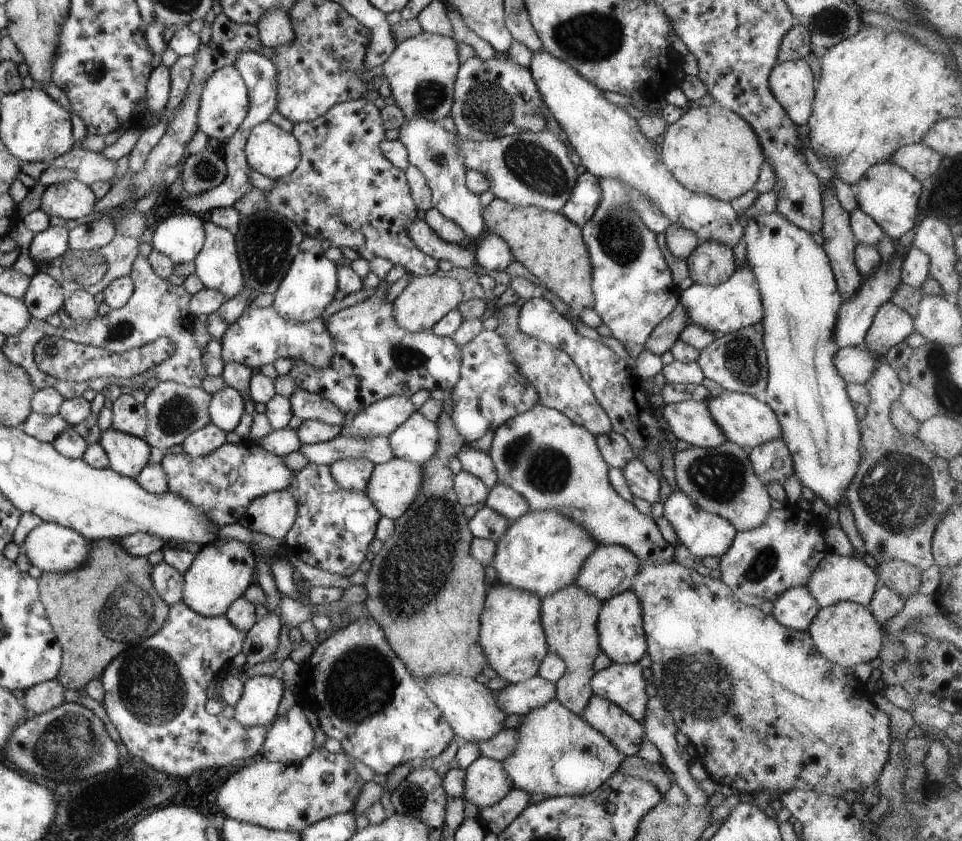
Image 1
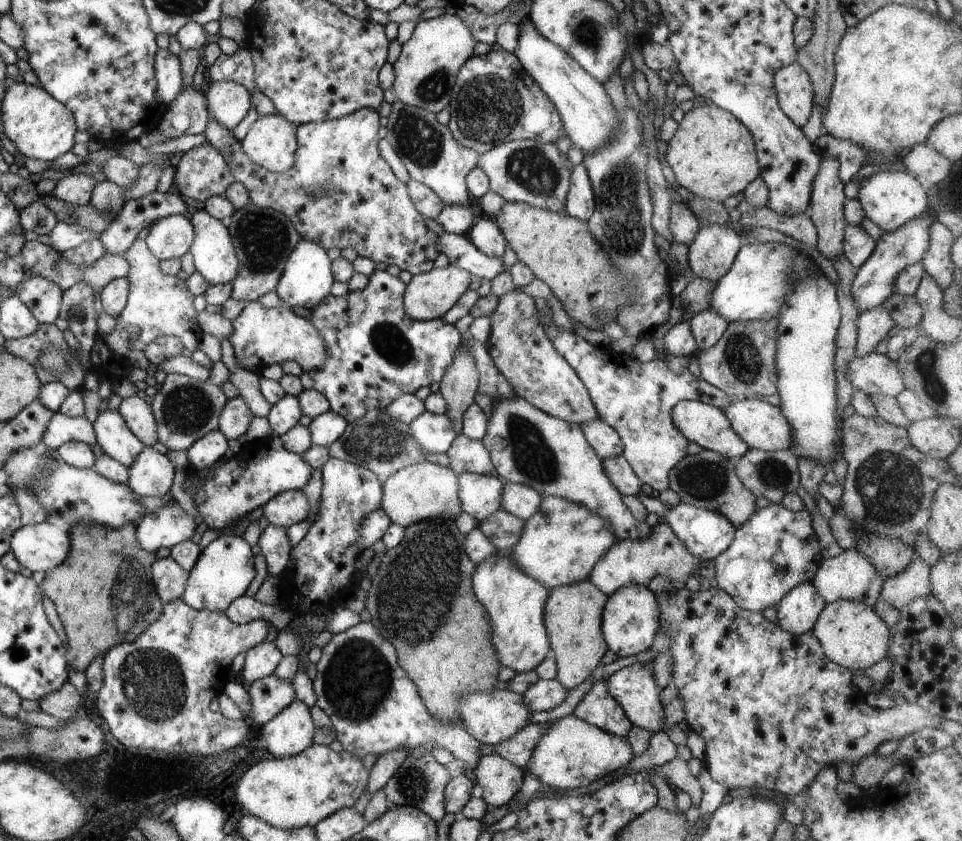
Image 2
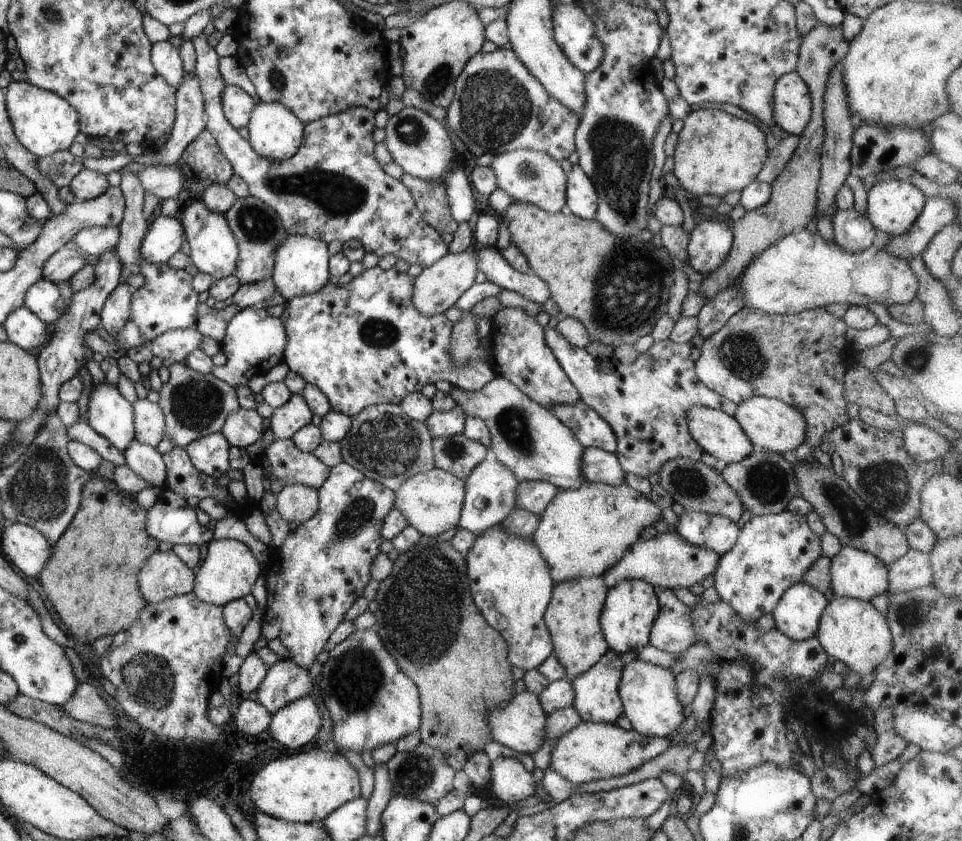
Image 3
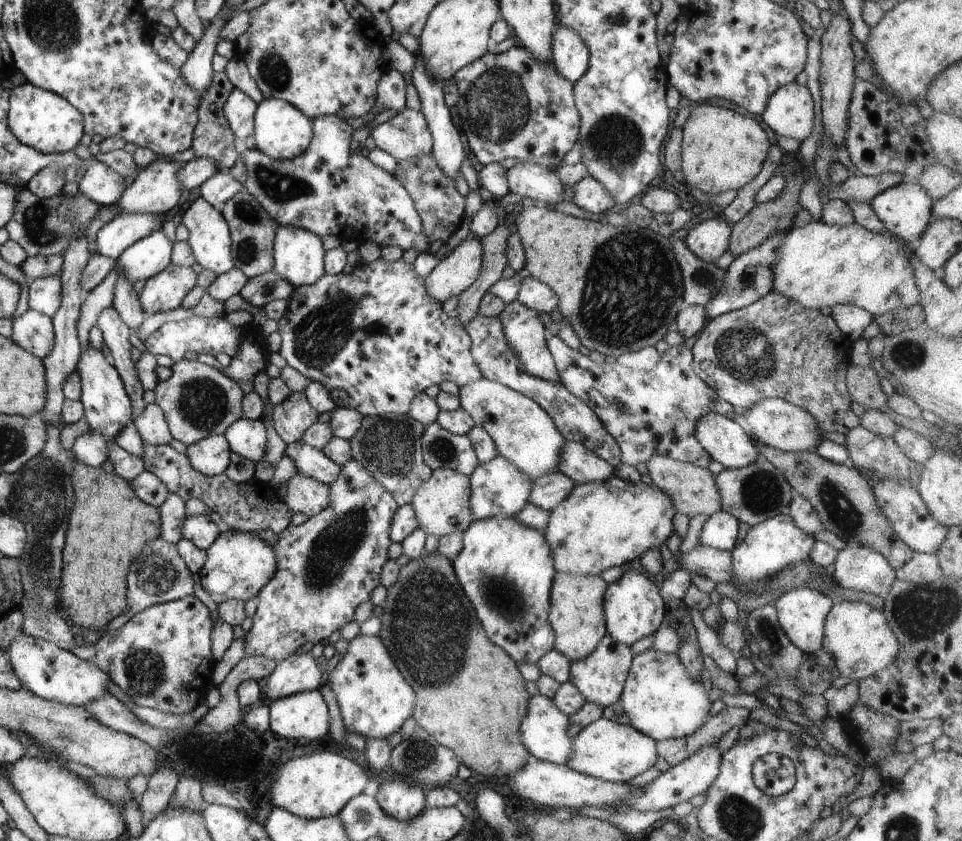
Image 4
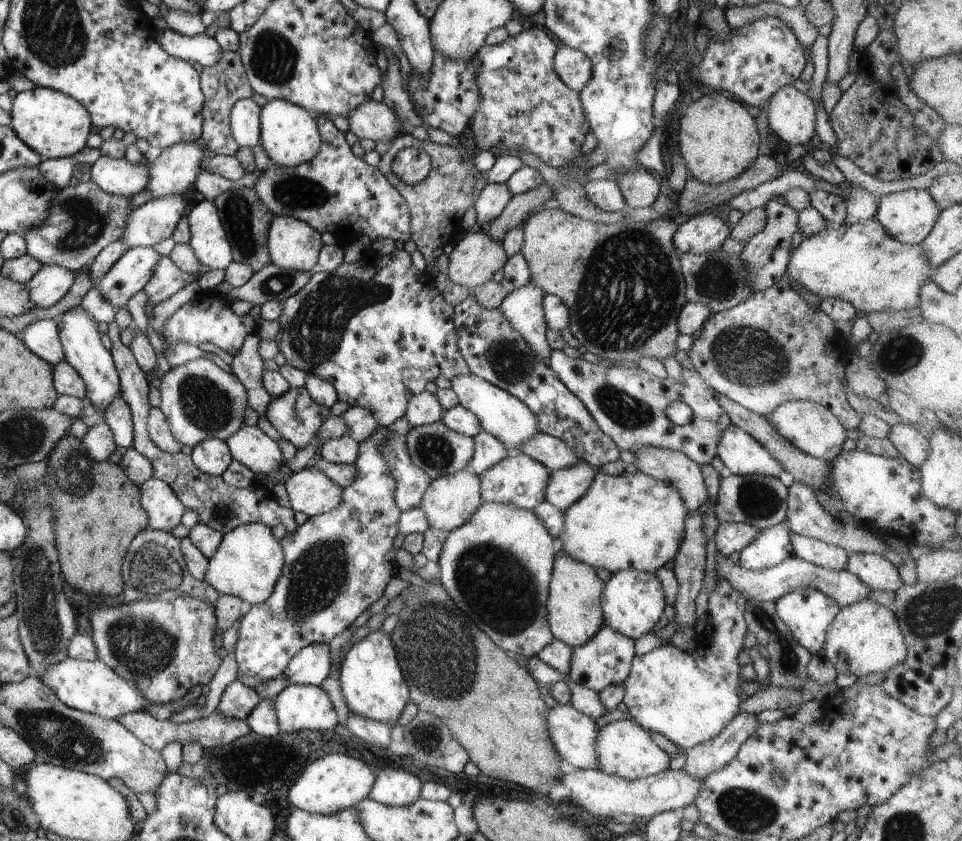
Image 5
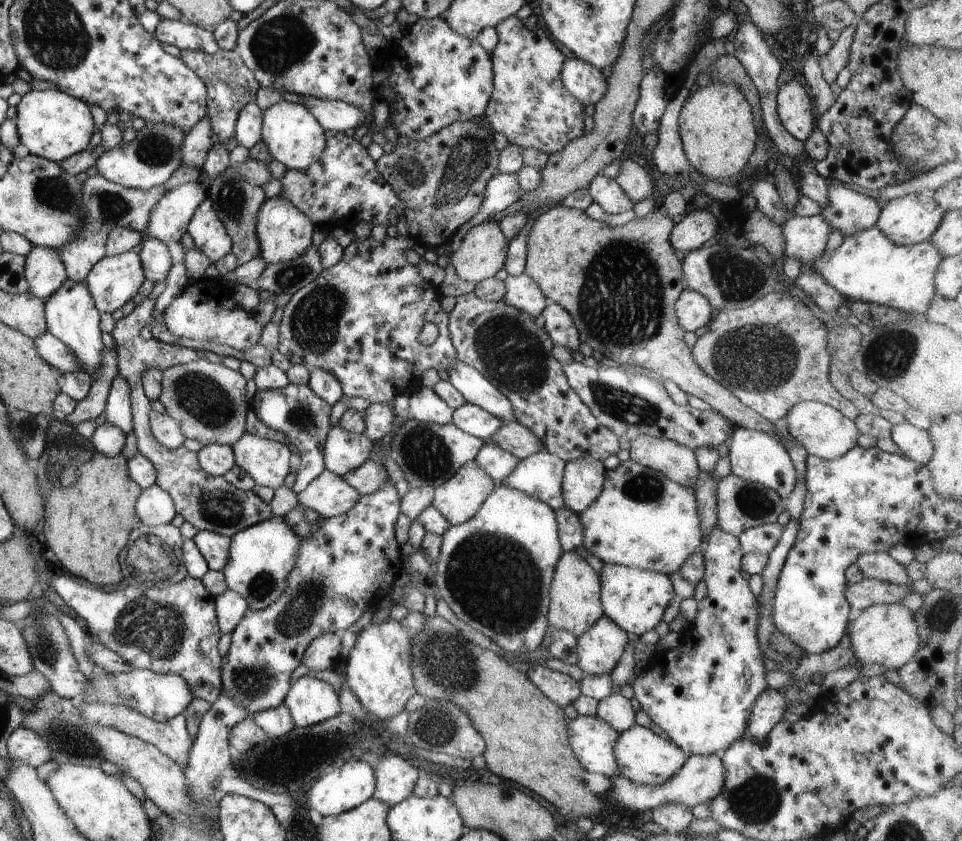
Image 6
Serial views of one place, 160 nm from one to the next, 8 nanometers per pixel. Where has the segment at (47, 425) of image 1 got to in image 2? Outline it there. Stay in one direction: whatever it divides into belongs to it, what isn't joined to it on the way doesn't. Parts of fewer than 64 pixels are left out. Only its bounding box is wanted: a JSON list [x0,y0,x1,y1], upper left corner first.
[41,412,97,451]

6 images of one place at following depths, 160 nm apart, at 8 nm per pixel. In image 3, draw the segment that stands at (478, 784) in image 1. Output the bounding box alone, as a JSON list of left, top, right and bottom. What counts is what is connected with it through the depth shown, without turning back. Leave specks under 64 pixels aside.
[489,757,536,806]

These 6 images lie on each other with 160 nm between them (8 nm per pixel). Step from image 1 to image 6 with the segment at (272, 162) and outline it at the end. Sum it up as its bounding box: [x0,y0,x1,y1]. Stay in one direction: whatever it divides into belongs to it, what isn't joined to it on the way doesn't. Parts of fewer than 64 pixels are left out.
[261,101,327,171]

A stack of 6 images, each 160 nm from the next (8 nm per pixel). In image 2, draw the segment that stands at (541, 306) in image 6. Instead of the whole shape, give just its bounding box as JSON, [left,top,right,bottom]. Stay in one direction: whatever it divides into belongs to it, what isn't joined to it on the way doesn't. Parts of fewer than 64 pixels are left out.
[485,292,597,424]

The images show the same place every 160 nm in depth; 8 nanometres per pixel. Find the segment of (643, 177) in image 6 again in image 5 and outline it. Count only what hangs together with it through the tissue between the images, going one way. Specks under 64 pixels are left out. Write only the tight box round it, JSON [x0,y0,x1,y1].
[617,167,660,208]

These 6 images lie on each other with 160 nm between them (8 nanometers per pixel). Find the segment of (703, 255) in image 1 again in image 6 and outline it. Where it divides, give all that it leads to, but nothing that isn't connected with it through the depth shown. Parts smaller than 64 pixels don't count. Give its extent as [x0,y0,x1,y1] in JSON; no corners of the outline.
[671,208,719,252]

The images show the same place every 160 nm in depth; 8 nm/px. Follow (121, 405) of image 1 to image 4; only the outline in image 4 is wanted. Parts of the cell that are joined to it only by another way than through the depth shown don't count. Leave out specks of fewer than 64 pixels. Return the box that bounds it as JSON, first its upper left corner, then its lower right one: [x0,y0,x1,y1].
[133,403,173,445]

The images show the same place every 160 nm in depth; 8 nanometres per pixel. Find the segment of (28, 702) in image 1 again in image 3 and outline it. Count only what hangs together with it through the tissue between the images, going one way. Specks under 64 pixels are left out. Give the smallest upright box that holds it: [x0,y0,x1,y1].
[62,683,119,729]

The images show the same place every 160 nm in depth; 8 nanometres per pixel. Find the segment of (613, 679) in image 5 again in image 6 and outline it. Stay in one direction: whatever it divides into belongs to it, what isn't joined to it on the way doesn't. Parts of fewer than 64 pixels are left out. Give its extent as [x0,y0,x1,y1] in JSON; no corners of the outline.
[576,616,630,676]

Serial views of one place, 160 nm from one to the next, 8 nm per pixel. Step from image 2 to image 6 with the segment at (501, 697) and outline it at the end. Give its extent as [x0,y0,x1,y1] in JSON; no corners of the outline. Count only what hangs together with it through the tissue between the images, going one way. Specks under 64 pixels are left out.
[567,715,620,778]

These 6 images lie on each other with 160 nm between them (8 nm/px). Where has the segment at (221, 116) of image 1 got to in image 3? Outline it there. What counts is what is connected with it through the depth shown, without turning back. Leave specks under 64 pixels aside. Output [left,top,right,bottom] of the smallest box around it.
[222,85,257,129]

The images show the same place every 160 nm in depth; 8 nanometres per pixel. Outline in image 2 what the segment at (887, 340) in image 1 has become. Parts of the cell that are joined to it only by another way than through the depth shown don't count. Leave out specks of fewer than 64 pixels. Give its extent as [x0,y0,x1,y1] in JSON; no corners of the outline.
[856,305,895,356]

